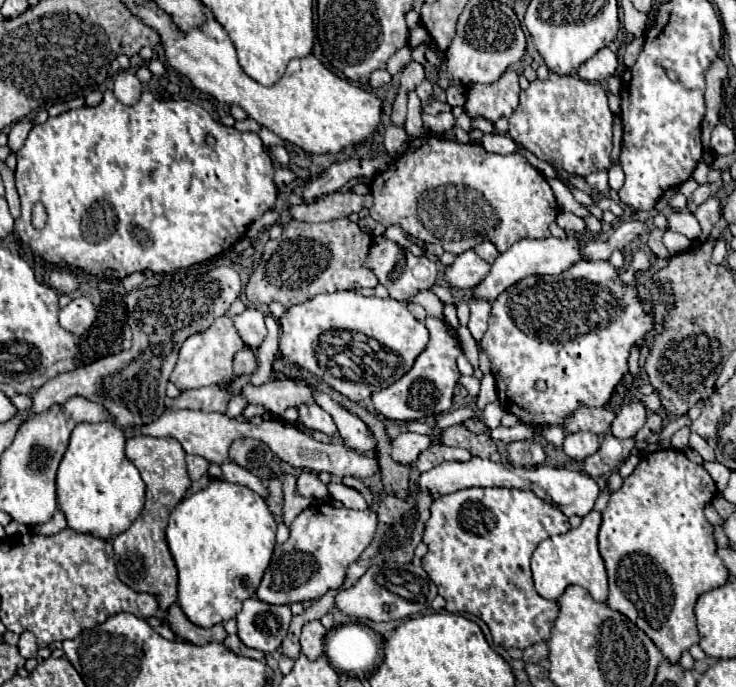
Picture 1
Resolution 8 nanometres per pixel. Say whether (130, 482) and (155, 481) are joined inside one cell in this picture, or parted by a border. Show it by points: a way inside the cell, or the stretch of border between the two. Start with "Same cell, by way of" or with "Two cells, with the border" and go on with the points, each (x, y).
Two cells, with the border (111, 541), (111, 539), (125, 532), (134, 523), (134, 520), (140, 516), (145, 506), (144, 481), (140, 471), (126, 458), (125, 443), (127, 439)

